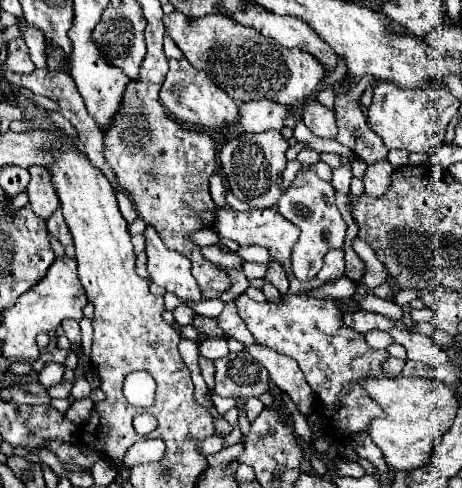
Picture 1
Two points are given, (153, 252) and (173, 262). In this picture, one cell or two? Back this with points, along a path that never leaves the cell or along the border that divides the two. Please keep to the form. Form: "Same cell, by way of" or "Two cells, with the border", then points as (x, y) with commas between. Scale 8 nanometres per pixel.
Same cell, by way of (163, 260)

